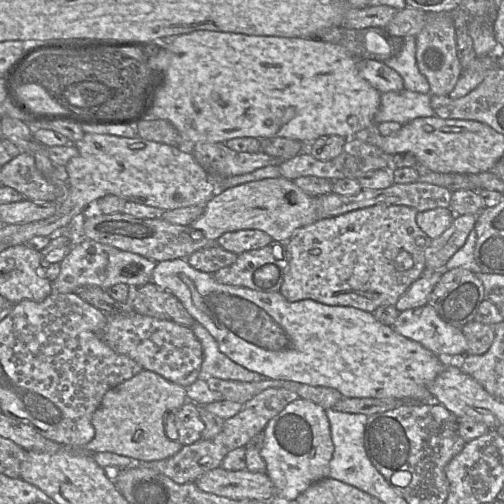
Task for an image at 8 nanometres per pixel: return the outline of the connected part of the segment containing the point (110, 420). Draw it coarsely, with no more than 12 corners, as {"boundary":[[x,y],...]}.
{"boundary":[[142,370],[104,394],[83,451],[134,463],[183,445],[163,419],[186,388]]}

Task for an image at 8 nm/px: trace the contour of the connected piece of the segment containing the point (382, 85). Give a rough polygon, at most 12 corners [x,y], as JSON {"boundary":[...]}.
{"boundary":[[358,60],[360,75],[381,94],[404,90],[381,61]]}

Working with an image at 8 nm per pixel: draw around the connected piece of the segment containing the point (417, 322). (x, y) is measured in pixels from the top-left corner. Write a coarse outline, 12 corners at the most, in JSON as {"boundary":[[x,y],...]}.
{"boundary":[[428,303],[399,312],[392,327],[435,355],[466,354],[462,329]]}

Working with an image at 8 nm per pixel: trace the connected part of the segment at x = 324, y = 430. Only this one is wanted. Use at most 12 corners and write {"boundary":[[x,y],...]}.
{"boundary":[[299,397],[273,417],[260,455],[282,503],[329,477],[321,406]]}

